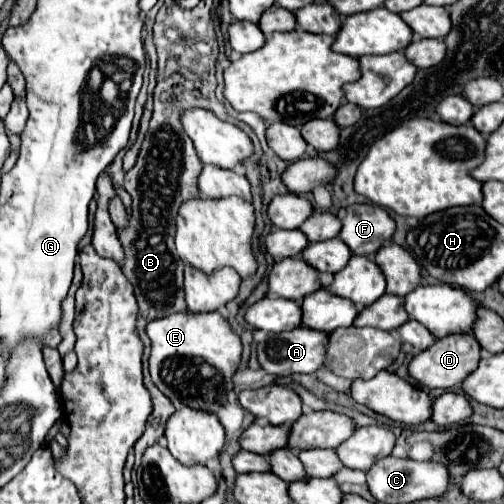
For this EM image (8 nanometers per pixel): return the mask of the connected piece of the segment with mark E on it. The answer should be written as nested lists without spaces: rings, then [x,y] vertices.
[[[173,313],[171,317],[149,321],[147,335],[153,343],[149,373],[161,393],[167,397],[175,395],[183,405],[207,413],[217,413],[227,403],[227,393],[233,389],[233,375],[241,363],[243,345],[241,337],[221,313]]]

